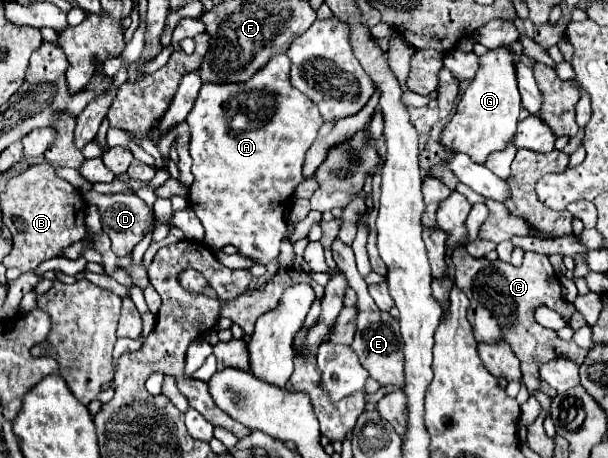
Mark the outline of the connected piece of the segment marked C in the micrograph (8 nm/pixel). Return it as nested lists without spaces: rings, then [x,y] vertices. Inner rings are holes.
[[[468,251],[464,255],[454,255],[452,261],[456,265],[456,285],[462,287],[462,291],[470,299],[468,313],[476,313],[478,307],[484,307],[492,315],[492,319],[500,327],[498,341],[508,343],[522,363],[522,375],[524,375],[526,389],[530,395],[541,390],[538,367],[542,363],[548,363],[550,359],[556,359],[556,357],[568,357],[576,361],[578,365],[584,361],[588,349],[578,347],[574,341],[568,343],[568,341],[558,339],[556,331],[546,329],[534,321],[534,311],[536,307],[542,307],[542,305],[550,307],[552,311],[564,318],[570,318],[576,311],[574,304],[562,297],[558,277],[548,261],[548,255],[538,255],[538,253],[528,251],[520,267],[514,267],[500,259],[498,261],[476,259]],[[480,273],[482,273],[482,281],[480,281]]]

